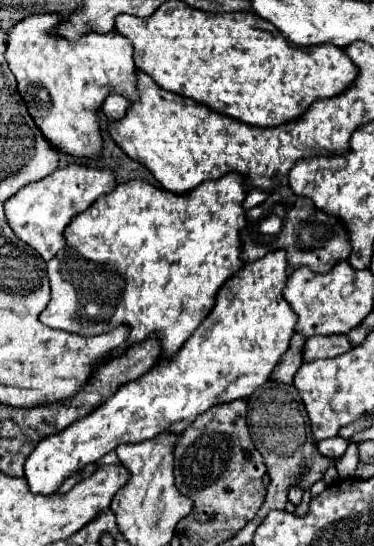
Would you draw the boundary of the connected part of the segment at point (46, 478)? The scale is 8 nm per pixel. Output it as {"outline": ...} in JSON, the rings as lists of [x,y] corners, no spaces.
{"outline":[[[273,251],[245,265],[221,287],[213,311],[173,359],[161,359],[149,373],[123,385],[111,399],[89,413],[89,417],[69,425],[65,433],[51,435],[37,443],[25,461],[29,491],[53,495],[69,477],[97,463],[121,443],[141,443],[165,431],[179,435],[213,405],[249,399],[249,395],[269,379],[295,333],[297,315],[281,295],[285,281],[285,251]]]}

